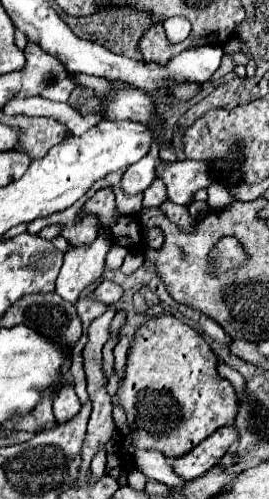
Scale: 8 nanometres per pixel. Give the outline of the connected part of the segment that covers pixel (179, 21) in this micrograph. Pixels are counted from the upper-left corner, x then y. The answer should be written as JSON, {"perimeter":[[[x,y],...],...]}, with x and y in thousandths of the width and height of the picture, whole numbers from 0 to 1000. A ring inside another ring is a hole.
{"perimeter":[[[643,32],[606,44],[606,56],[632,86],[654,88],[688,80],[710,62],[710,48],[680,34]]]}

